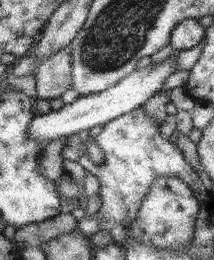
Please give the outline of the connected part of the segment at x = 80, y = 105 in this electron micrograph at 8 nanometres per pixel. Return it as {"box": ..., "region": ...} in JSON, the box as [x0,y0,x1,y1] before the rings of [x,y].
{"box":[29,54,177,143],"region":[[[176,54],[169,55],[161,63],[151,63],[131,73],[114,88],[101,93],[79,97],[76,102],[67,104],[60,110],[52,110],[48,114],[36,116],[35,121],[31,122],[29,135],[41,143],[41,141],[47,141],[47,139],[51,142],[55,141],[55,139],[61,139],[61,137],[87,134],[89,129],[93,129],[97,125],[111,123],[114,119],[141,108],[151,96],[159,91],[161,86],[165,85],[165,80],[177,70],[175,69],[175,58],[177,58]]]}

